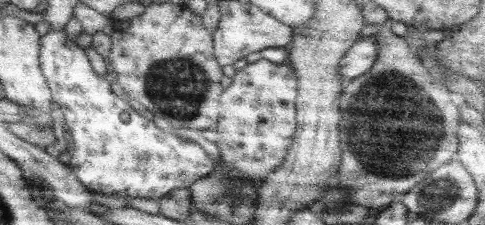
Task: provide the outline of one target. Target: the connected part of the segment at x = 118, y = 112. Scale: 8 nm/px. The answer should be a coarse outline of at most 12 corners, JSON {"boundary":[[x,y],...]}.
{"boundary":[[63,29],[39,66],[90,191],[158,200],[210,175],[201,144],[130,106]]}

